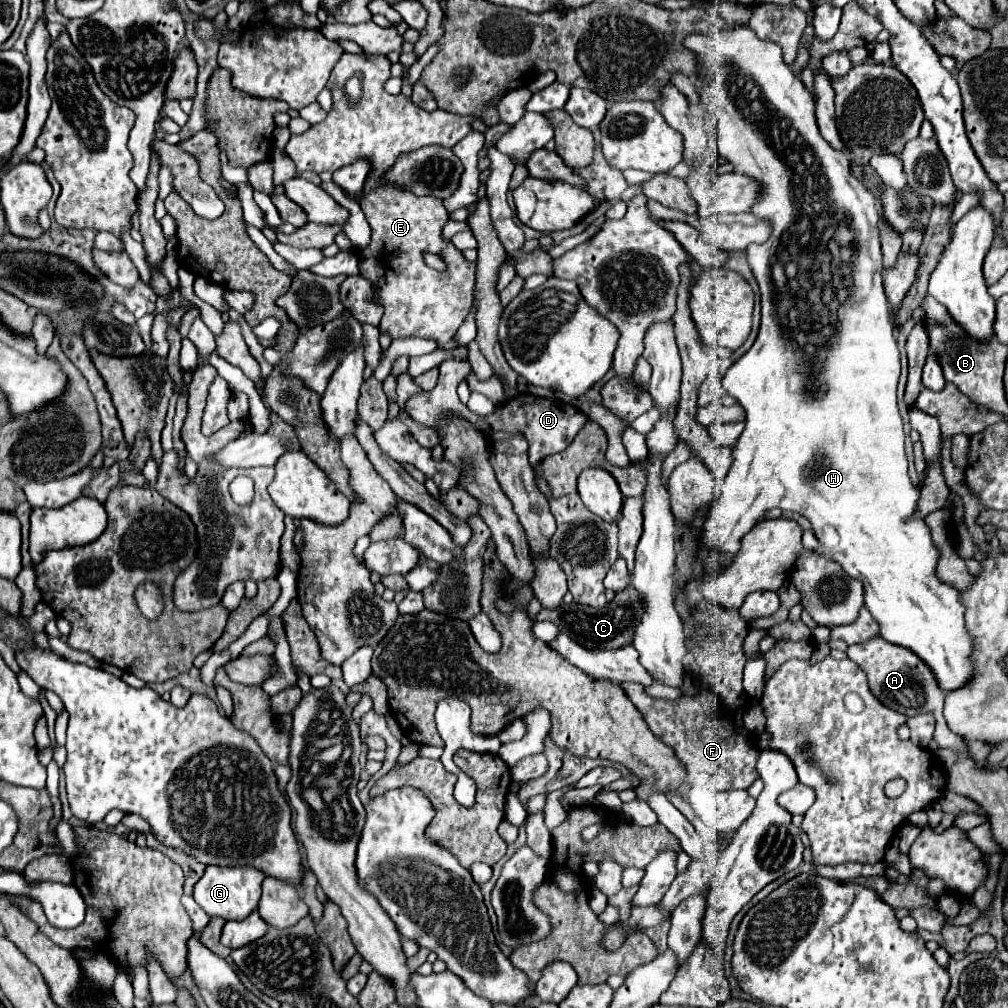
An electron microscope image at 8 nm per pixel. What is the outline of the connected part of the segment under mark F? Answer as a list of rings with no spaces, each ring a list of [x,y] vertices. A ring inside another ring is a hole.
[[[696,590],[690,598],[696,602],[692,616],[714,630],[712,638],[708,638],[702,648],[688,648],[698,662],[700,692],[696,696],[684,696],[670,702],[648,696],[644,686],[638,682],[622,682],[620,686],[634,706],[638,706],[650,730],[674,748],[676,756],[688,770],[688,780],[694,786],[706,786],[710,790],[746,790],[758,778],[756,760],[760,754],[752,746],[750,732],[742,724],[742,714],[746,710],[746,692],[742,688],[746,656],[742,652],[742,642],[748,634],[748,624],[736,608],[722,608],[706,602]]]

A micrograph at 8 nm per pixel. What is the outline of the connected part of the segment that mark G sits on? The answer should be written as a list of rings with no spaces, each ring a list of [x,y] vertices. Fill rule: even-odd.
[[[206,866],[204,876],[194,886],[194,900],[208,916],[218,916],[224,920],[244,920],[252,910],[256,910],[262,894],[264,874],[256,868],[220,868]]]

